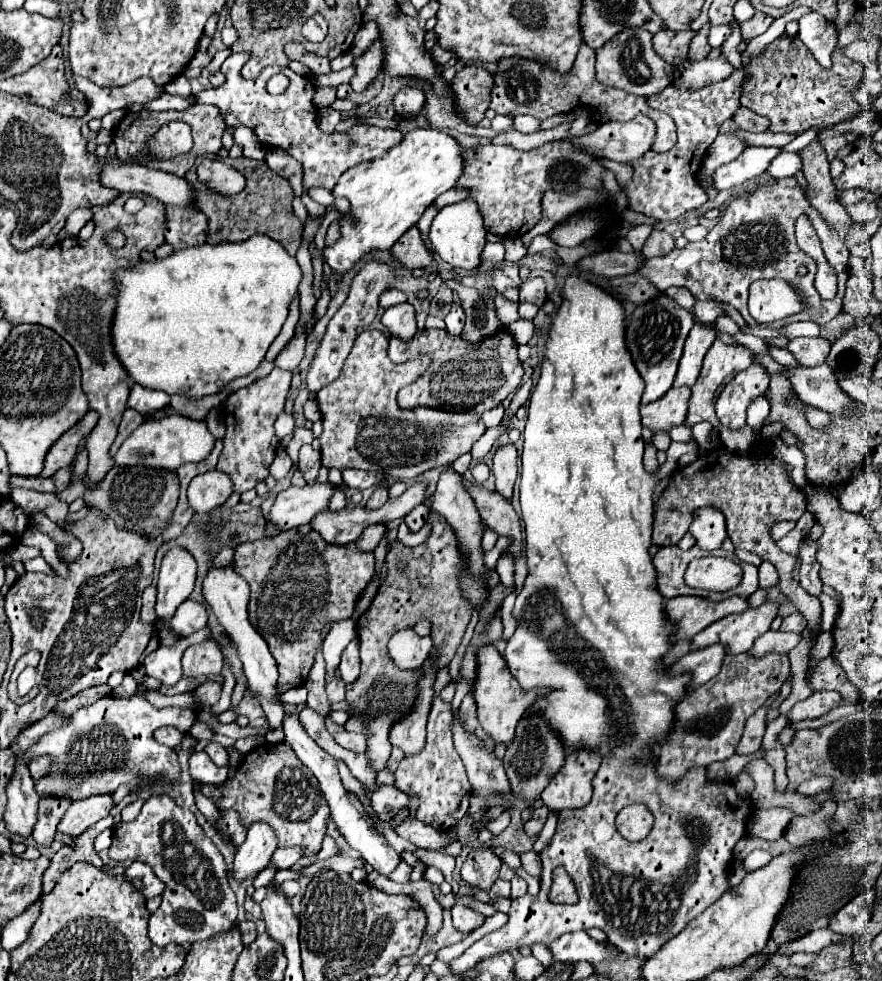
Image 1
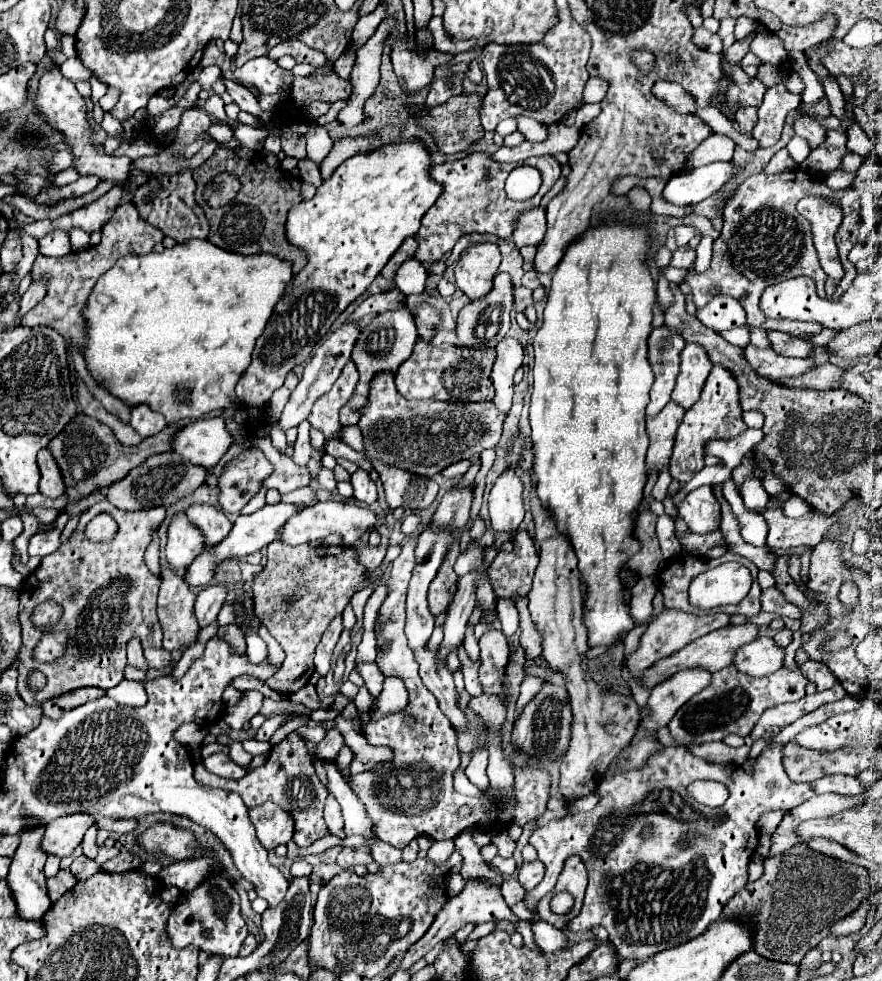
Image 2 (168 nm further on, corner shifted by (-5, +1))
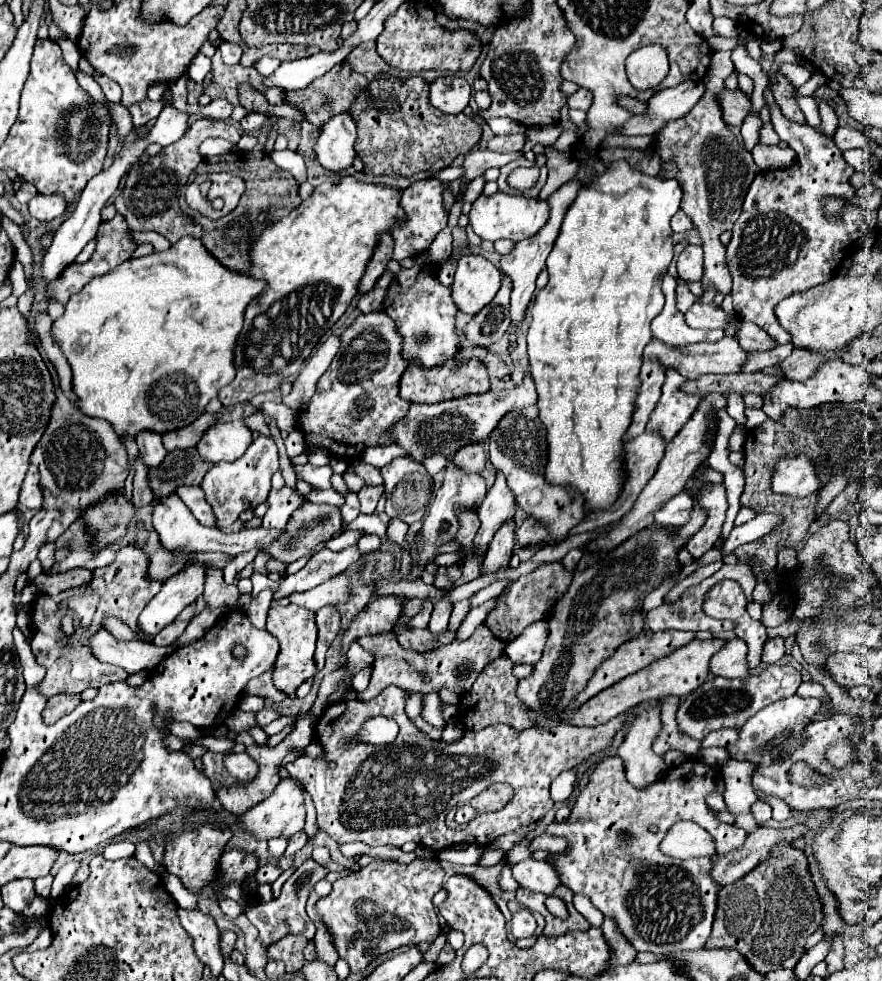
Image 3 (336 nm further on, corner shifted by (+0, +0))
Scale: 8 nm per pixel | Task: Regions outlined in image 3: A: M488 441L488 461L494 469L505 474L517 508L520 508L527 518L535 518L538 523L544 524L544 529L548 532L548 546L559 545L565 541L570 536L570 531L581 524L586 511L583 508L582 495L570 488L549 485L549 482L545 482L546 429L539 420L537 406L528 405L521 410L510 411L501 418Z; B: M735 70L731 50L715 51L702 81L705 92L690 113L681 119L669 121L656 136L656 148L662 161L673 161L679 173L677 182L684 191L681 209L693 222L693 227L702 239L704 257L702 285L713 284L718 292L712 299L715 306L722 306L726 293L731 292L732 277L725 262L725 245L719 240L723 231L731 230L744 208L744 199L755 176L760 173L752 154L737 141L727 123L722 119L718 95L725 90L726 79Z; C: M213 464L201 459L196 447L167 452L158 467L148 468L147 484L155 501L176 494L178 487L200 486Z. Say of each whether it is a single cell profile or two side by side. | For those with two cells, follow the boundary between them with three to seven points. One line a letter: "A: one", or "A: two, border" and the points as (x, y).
A: one
B: one
C: one

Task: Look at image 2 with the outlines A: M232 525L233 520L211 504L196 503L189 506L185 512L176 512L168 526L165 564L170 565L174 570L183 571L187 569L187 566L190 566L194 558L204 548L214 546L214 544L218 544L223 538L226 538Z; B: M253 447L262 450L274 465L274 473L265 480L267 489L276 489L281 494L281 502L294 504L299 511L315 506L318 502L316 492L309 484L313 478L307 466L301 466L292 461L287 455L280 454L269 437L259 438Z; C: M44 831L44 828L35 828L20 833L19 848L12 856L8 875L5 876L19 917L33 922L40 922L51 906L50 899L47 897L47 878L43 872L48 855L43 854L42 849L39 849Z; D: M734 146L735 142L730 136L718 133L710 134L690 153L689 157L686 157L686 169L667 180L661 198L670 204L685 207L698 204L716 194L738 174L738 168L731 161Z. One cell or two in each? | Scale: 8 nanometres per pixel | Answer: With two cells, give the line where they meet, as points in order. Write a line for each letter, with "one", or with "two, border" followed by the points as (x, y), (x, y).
A: two, border (185, 512), (185, 515), (204, 535), (205, 547)
B: two, border (308, 486), (297, 487), (281, 495)
C: one
D: two, border (730, 161), (717, 160), (686, 169)

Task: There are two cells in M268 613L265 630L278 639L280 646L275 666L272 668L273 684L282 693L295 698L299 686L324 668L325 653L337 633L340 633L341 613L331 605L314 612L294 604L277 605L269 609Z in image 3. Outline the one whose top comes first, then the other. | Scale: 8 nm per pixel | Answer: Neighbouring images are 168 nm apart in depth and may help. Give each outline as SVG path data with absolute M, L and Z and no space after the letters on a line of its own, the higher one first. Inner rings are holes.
M289 604L277 605L269 609L265 630L278 639L280 650L272 668L272 680L275 687L291 698L296 697L299 686L313 678L318 669L314 661L314 652L318 639L315 612L304 607Z
M326 605L315 612L316 625L318 628L318 639L314 652L314 661L316 669L324 668L325 653L329 649L329 645L334 641L337 633L341 629L341 613L339 609Z

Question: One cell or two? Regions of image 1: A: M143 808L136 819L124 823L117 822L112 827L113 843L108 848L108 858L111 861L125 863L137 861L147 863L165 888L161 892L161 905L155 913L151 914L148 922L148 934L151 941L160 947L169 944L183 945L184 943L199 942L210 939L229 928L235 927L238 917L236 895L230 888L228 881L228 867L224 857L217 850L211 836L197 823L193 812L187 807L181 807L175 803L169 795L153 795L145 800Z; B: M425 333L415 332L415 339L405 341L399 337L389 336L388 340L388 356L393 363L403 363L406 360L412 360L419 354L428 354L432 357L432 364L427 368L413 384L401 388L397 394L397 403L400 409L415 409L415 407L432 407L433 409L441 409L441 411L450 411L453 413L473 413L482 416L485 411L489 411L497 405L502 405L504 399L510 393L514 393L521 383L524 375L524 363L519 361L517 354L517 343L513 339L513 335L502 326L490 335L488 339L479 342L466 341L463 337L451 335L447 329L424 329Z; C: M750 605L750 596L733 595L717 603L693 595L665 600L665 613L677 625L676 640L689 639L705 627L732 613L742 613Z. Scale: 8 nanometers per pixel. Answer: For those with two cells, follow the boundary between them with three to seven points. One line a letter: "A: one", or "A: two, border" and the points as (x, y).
A: one
B: one
C: one

